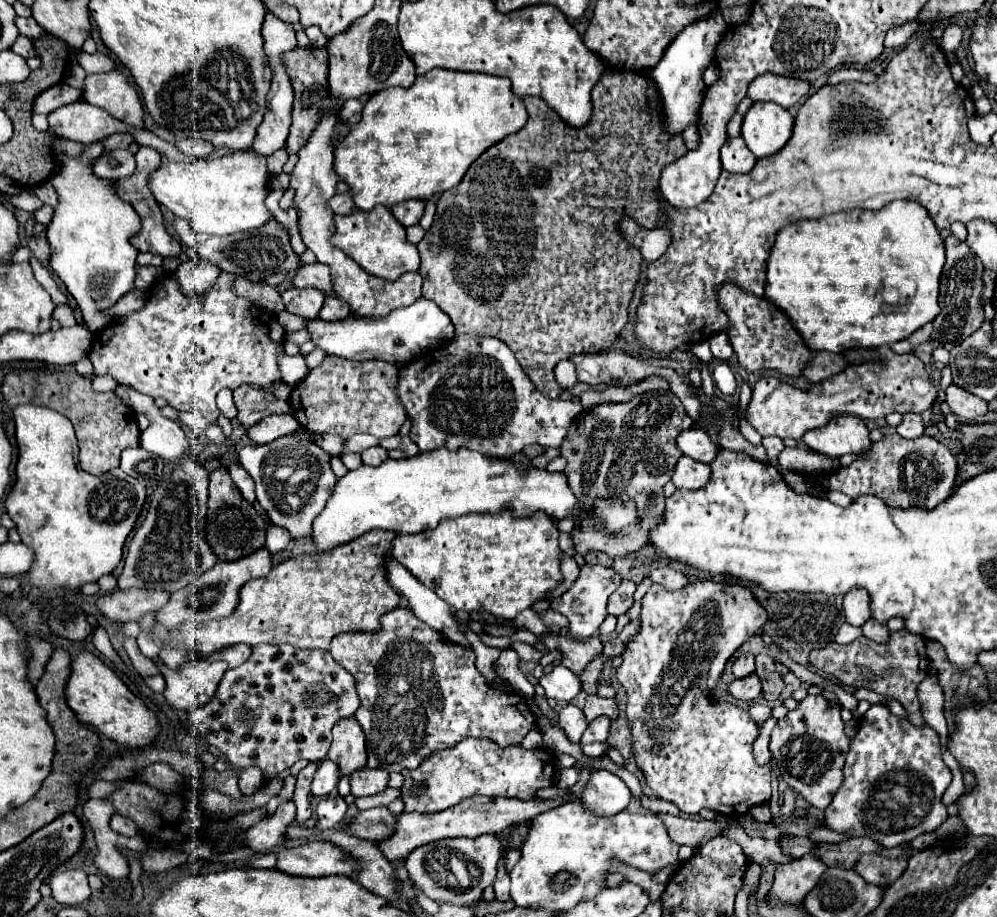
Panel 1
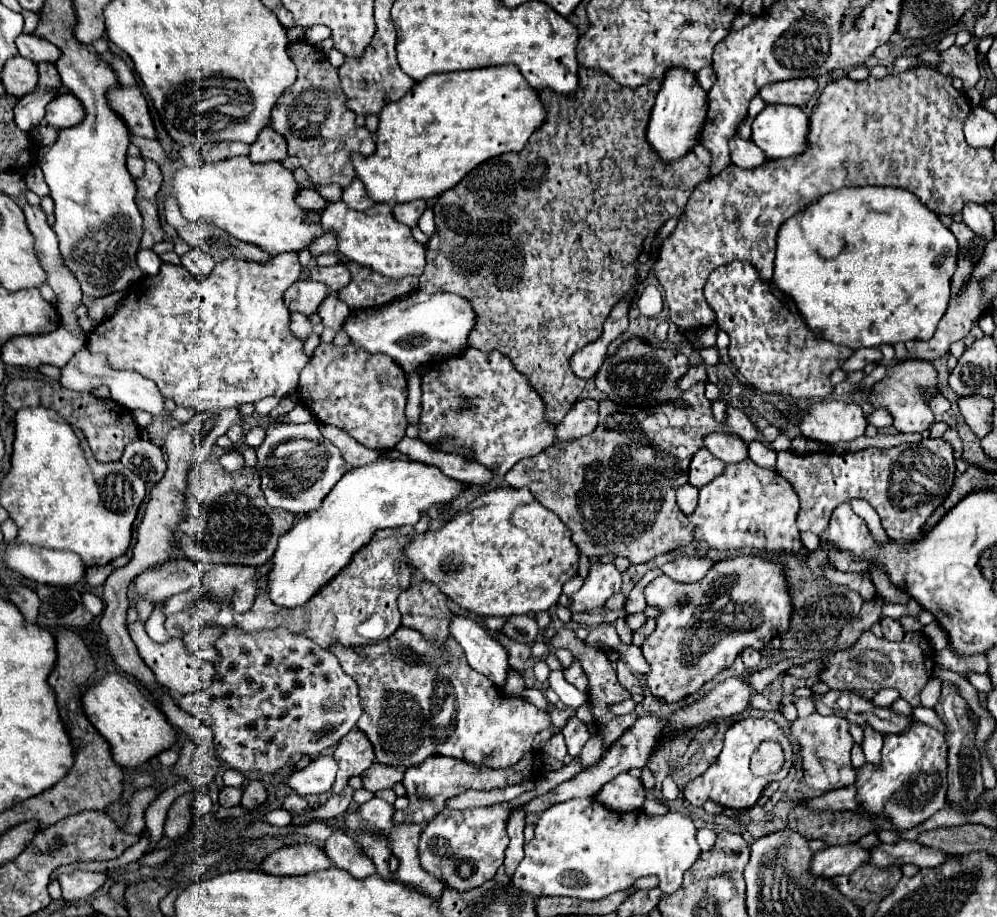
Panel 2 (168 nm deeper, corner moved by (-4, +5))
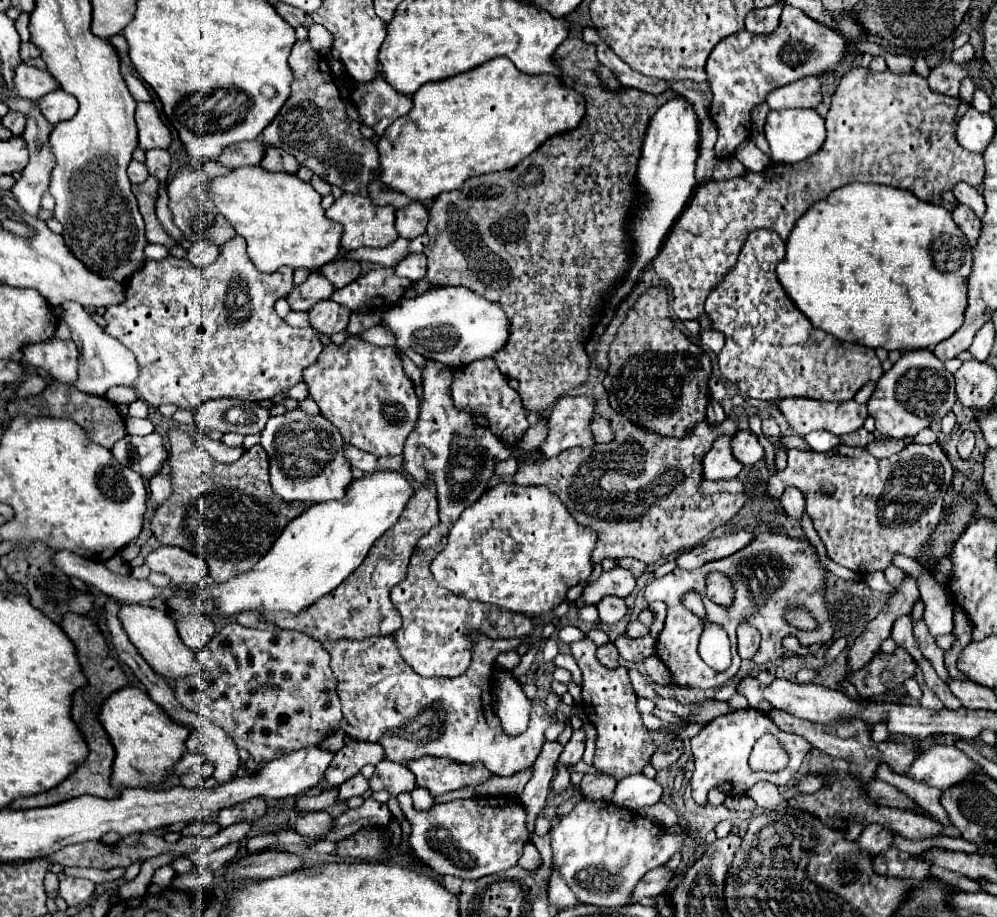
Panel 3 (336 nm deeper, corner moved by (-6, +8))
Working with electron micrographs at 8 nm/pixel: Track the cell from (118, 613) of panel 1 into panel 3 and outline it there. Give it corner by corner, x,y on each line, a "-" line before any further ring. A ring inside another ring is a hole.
159,547
151,551
145,559
151,571
169,575
173,585
195,587
201,579
209,575
206,561
199,555
189,553
181,547

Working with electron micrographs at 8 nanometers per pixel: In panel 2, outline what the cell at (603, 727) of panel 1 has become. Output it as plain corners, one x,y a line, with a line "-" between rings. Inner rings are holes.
595,730
595,732
589,736
589,740
587,740
587,744
583,746
583,750
581,750
583,766
595,764
595,762
601,758
601,754
603,754
603,736
599,736
599,730

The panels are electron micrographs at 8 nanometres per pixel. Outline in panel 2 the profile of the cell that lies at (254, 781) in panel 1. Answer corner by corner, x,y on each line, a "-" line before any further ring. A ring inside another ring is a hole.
251,780
245,788
243,788
243,798
241,798
241,806
245,808
255,808
259,804
263,804
267,800
267,792
261,780

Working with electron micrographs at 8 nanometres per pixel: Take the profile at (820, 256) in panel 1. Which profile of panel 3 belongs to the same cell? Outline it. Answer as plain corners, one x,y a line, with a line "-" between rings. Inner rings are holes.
851,183
845,185
837,191
833,191
827,199
817,201
805,217
801,217
789,239
787,239
787,255
785,259
777,265
777,277
779,283
783,285
785,293
791,297
791,301
799,307
799,311
813,323
813,327
831,333
839,341
845,343
857,343
865,345
871,349
883,347
887,351
913,351
913,349
933,349
937,343
945,341
951,337
961,325
963,325
963,313
967,305
967,279
971,273
971,247
967,243
967,237
961,233
961,229
955,225
951,211
947,211
941,205
935,203
925,203
917,199
913,193
895,189
895,187
885,187
885,185
871,185
871,183

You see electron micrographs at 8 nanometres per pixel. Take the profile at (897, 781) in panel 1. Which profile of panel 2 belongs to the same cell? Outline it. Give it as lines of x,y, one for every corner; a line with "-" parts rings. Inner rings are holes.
925,722
911,724
911,728
903,732
903,736
885,736
881,752
881,764
867,762
861,768
857,768
855,788
859,794
859,806
863,808
865,816
883,818
891,824
893,832
903,834
909,828
915,828
927,818
931,818
935,812
947,808
947,744
945,736
937,728
931,728

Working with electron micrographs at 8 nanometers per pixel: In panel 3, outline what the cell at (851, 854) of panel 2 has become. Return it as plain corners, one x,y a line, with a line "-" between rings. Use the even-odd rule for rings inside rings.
873,823
873,825
865,827
865,831
859,835
857,841
859,841
859,845
863,849
869,849
873,855
877,855
877,853
881,853
881,851
891,847
893,837
895,837
895,833
891,829

